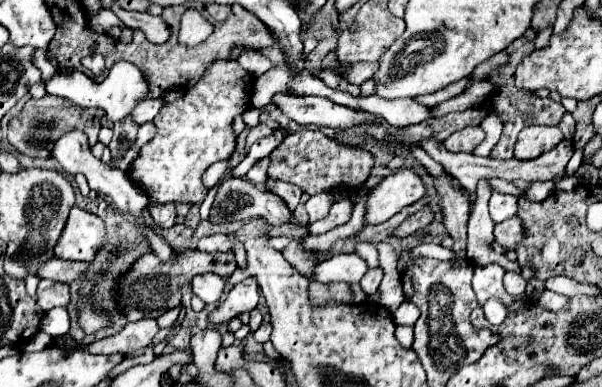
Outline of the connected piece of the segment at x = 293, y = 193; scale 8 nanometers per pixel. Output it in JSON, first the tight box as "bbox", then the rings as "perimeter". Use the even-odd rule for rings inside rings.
{"bbox":[267,178,303,210],"perimeter":[[[267,178],[267,190],[273,190],[273,194],[281,196],[291,210],[295,210],[295,206],[299,204],[299,198],[303,194],[295,184],[289,184],[283,180],[273,180],[273,178]]]}

